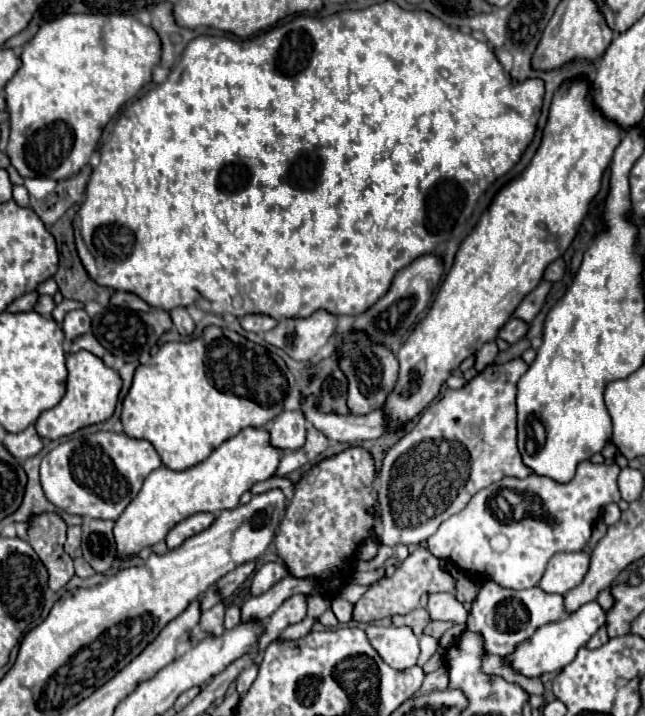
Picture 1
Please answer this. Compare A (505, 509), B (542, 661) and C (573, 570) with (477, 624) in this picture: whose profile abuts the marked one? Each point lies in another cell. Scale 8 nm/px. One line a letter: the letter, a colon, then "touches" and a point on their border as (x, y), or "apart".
A: touches (512, 588)
B: touches (552, 622)
C: touches (549, 591)

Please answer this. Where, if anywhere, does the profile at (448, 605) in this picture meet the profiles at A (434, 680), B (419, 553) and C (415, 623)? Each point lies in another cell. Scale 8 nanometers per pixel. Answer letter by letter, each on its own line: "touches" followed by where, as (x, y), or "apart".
A: apart
B: touches (441, 591)
C: touches (429, 614)

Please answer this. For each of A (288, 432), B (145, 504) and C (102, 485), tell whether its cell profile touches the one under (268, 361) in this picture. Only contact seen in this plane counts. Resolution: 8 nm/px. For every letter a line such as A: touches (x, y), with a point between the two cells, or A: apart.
A: touches (274, 418)
B: touches (213, 449)
C: touches (149, 442)

